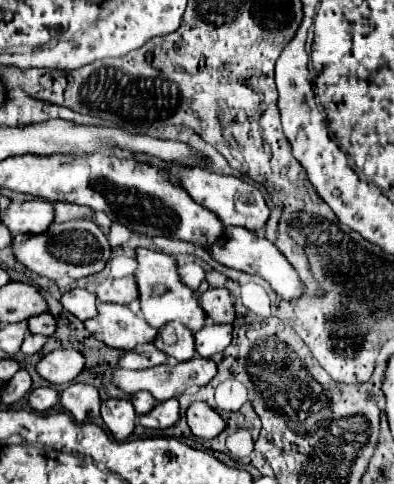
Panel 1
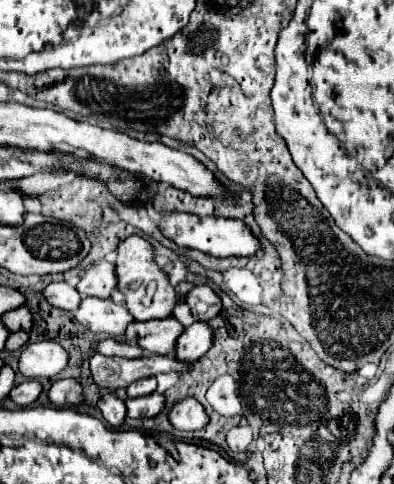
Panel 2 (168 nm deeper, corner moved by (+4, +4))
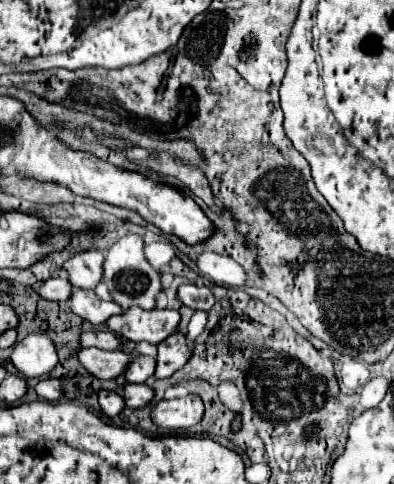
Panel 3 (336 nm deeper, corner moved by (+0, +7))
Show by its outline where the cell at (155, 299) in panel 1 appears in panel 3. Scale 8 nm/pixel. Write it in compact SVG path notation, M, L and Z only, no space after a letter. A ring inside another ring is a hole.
M131 233L121 237L107 253L105 253L105 273L103 273L103 283L109 287L113 301L119 303L123 309L131 307L141 307L141 309L155 309L157 307L157 295L163 291L161 285L161 273L151 267L147 261L145 253L145 243L139 235Z

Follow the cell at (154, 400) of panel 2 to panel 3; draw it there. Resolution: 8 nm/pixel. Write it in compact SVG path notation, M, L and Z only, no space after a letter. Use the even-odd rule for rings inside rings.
M125 385L125 405L131 407L131 409L141 409L141 407L147 407L153 397L155 397L155 391L153 387L149 385Z

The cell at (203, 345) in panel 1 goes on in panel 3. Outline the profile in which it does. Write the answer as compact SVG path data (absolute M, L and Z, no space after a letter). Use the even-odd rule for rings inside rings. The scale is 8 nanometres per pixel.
M181 331L173 333L169 341L163 341L157 355L157 379L171 377L175 371L187 365L187 361L193 357L193 341L187 339Z

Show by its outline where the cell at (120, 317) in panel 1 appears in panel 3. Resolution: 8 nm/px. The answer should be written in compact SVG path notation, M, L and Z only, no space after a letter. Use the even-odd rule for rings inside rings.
M75 289L69 303L75 315L93 325L103 325L109 317L123 313L121 305L113 301L103 301L95 295L95 291L85 291L85 289Z

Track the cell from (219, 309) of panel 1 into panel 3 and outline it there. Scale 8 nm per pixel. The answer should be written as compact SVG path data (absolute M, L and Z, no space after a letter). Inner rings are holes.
M181 285L179 287L179 299L189 307L189 309L201 309L201 311L209 311L215 305L215 297L211 293L209 287L205 285Z

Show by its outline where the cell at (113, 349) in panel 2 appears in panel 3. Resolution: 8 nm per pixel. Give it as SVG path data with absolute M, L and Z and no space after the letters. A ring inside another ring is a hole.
M87 331L81 335L81 347L117 351L117 349L121 349L121 339L113 331Z

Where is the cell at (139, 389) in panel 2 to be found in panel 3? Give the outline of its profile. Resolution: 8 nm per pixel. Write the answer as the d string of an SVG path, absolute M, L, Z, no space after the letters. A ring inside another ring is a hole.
M137 355L133 357L133 365L129 365L129 369L125 371L125 379L129 383L147 383L155 375L155 367L157 367L155 359Z

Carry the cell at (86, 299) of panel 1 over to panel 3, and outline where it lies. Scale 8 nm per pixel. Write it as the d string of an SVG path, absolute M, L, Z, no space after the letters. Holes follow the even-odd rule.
M61 277L41 281L33 289L47 301L69 301L71 293L73 293L73 285Z

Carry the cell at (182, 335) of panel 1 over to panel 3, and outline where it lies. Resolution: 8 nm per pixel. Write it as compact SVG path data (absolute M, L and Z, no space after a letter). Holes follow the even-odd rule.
M127 309L123 315L111 317L107 327L127 341L147 341L159 345L179 327L181 315L173 309Z

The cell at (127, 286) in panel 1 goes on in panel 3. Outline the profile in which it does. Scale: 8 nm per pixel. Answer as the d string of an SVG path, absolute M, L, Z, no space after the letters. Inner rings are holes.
M85 251L77 253L63 267L69 271L69 281L77 289L95 289L103 279L103 253L101 251Z

